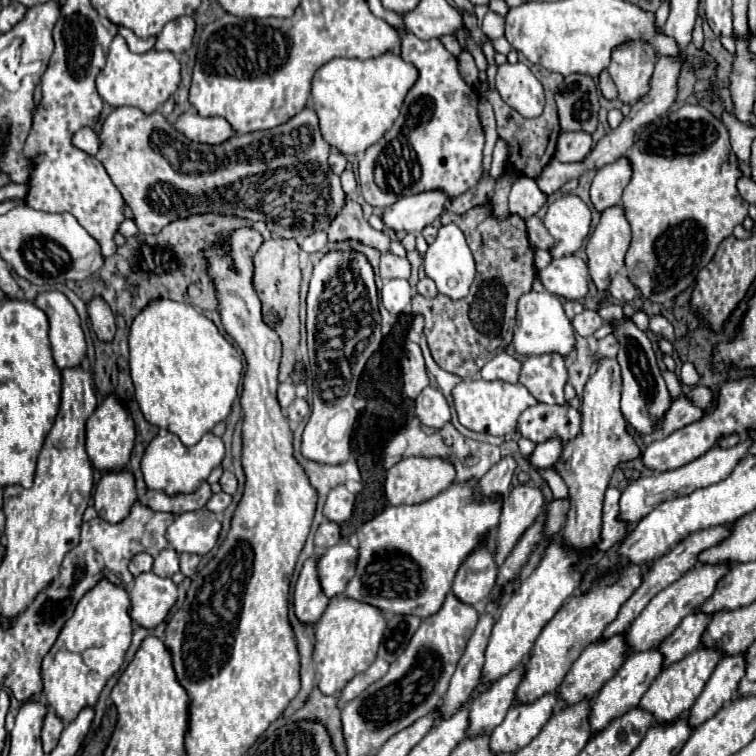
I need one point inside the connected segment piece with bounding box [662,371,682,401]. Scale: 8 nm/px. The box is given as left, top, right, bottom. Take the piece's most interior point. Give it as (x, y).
(672, 381)

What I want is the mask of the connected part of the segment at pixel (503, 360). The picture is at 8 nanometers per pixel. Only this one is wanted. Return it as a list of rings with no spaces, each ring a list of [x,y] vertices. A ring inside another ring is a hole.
[[[498,353],[492,361],[488,361],[482,369],[480,375],[484,381],[506,381],[506,383],[518,383],[518,369],[520,361],[516,357],[510,357],[508,353]]]

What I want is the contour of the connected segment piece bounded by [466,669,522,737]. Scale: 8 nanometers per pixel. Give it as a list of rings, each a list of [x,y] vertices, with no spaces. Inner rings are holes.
[[[514,669],[506,677],[490,685],[490,689],[478,695],[478,699],[472,699],[468,713],[470,725],[466,731],[468,737],[488,735],[504,721],[508,709],[514,703],[514,689],[518,687],[520,679],[522,679],[522,669]]]

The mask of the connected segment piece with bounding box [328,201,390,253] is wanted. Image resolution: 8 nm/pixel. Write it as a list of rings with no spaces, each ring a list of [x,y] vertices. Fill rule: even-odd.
[[[346,201],[346,209],[332,221],[328,229],[330,241],[360,241],[368,247],[374,247],[380,253],[386,253],[390,249],[390,237],[384,231],[376,231],[368,225],[368,221],[362,215],[362,207],[354,201]]]

